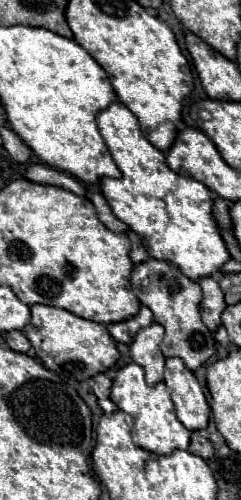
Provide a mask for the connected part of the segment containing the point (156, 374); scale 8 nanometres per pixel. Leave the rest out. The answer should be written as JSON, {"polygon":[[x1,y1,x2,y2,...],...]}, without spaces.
{"polygon":[[154,322,152,326,142,328,130,346,130,356,138,366,144,368,146,384,150,386,162,382,164,362,166,362,166,358,160,352,162,338,164,338,164,328]]}

